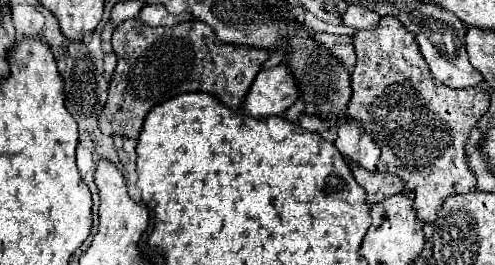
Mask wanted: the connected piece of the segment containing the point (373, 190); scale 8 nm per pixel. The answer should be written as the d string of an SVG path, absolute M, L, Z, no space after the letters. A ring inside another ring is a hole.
M351 164L353 176L359 186L367 192L367 204L383 202L383 198L391 198L399 192L403 192L403 182L393 174L379 174L379 172L367 172L365 168Z

